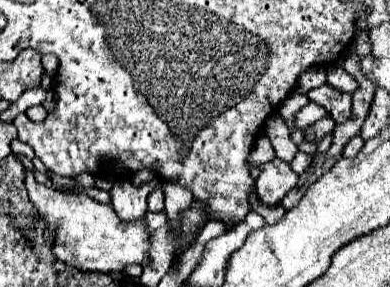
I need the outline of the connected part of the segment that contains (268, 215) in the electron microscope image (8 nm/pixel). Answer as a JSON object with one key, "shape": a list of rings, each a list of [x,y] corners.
{"shape":[[[254,187],[250,189],[250,207],[252,207],[252,211],[256,211],[256,213],[266,221],[266,225],[276,223],[276,221],[282,219],[282,215],[286,213],[280,205],[262,205],[262,201],[258,199]]]}

